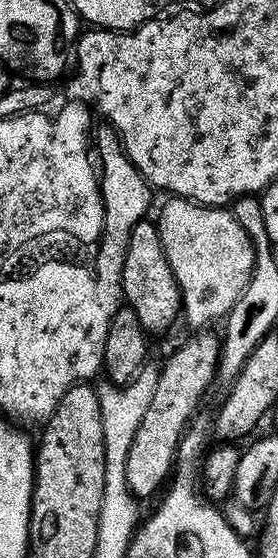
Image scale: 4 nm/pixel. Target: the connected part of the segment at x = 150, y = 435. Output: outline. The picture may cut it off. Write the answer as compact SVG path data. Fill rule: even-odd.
M201 329L166 361L158 373L158 384L155 385L154 397L151 398L150 408L143 413L139 427L135 429L134 440L131 441L126 461L126 484L132 496L138 500L149 499L158 494L157 489L166 484L175 466L177 447L181 444L181 435L189 426L194 415L198 414L201 402L209 391L209 386L217 379L217 362L221 360L221 339L212 335L212 330Z

